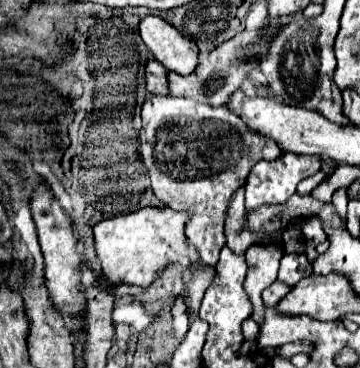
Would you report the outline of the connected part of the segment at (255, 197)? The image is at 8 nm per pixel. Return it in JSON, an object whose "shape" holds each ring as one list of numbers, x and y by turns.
{"shape":[[285,152,283,158,275,160,275,162,259,162,251,170,247,184,245,184,245,208,253,210,255,206,261,206,261,204,285,202,297,190,297,184,303,178,309,178,319,170,321,170,319,156,301,156,301,154,291,154,291,152]]}

